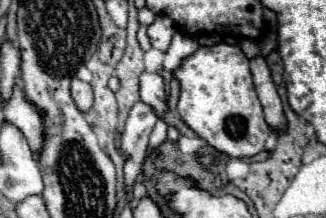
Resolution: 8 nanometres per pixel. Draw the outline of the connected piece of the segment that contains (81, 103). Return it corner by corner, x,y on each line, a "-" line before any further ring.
73,78
71,82
71,98
75,102
75,106
81,110
81,112
89,112
93,108
93,90
89,84

